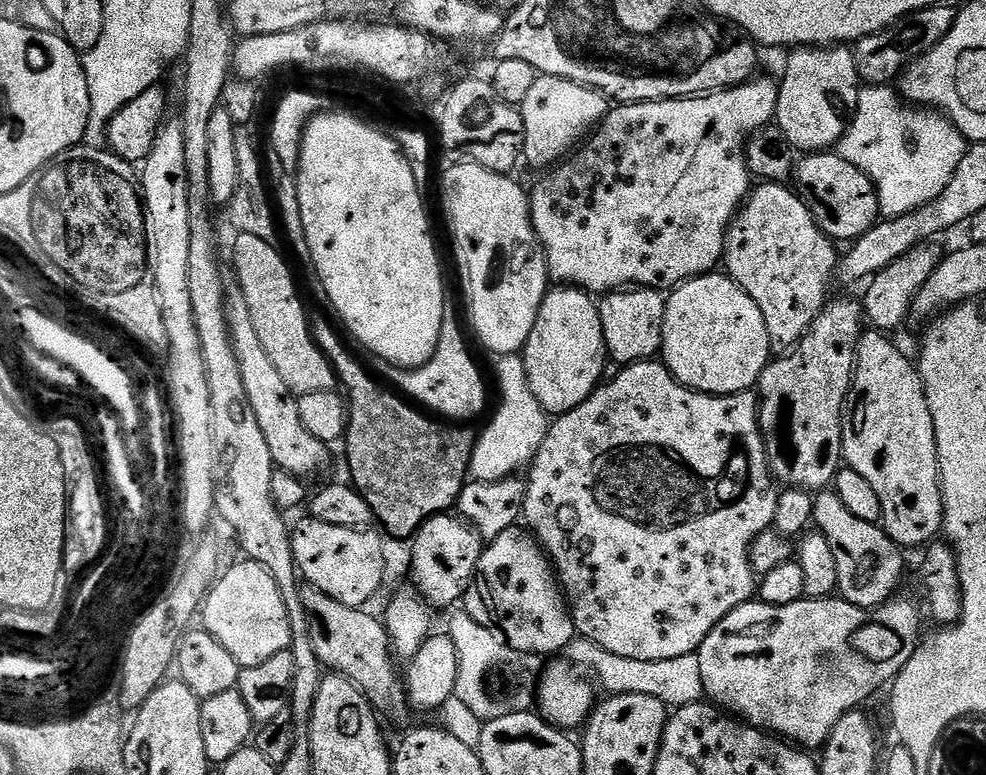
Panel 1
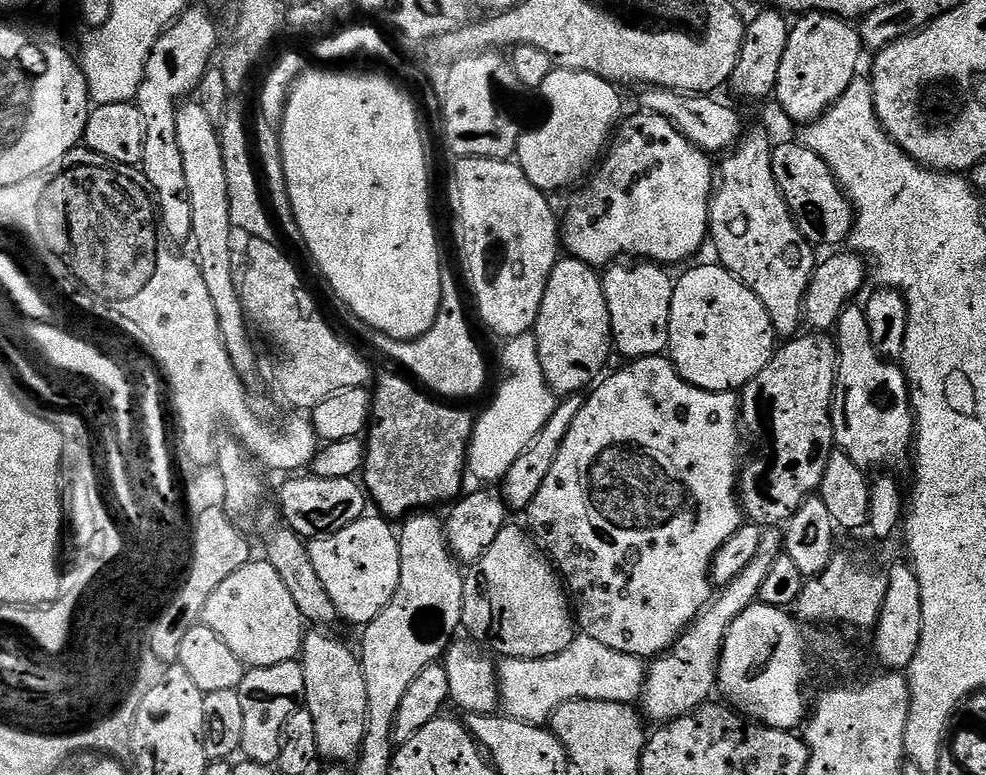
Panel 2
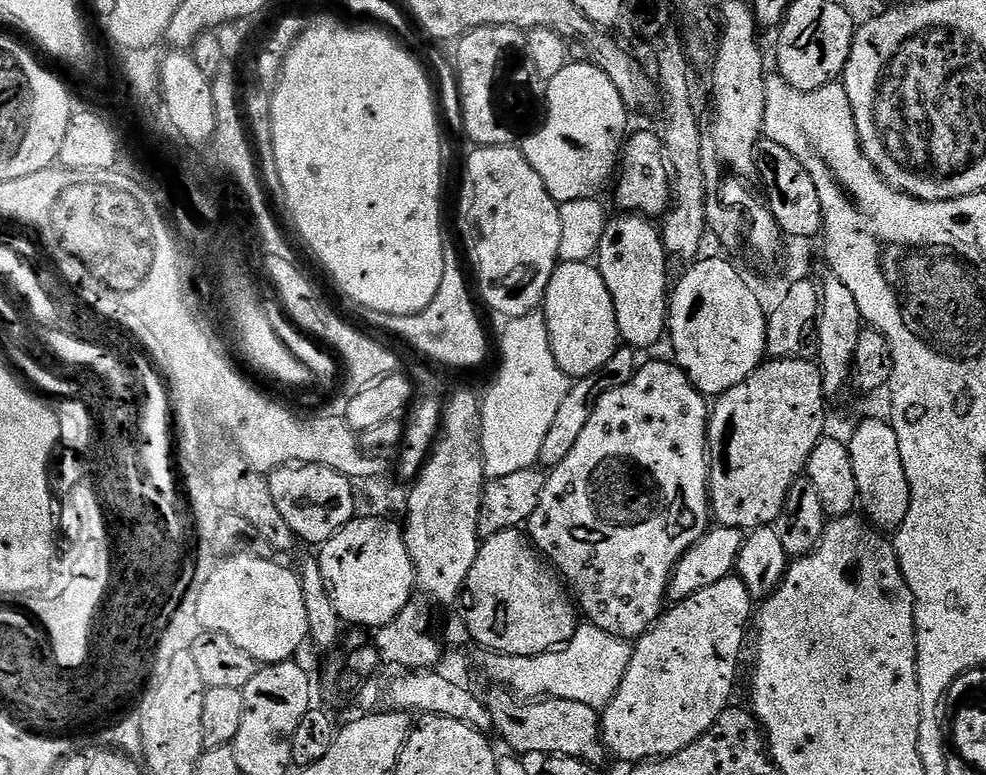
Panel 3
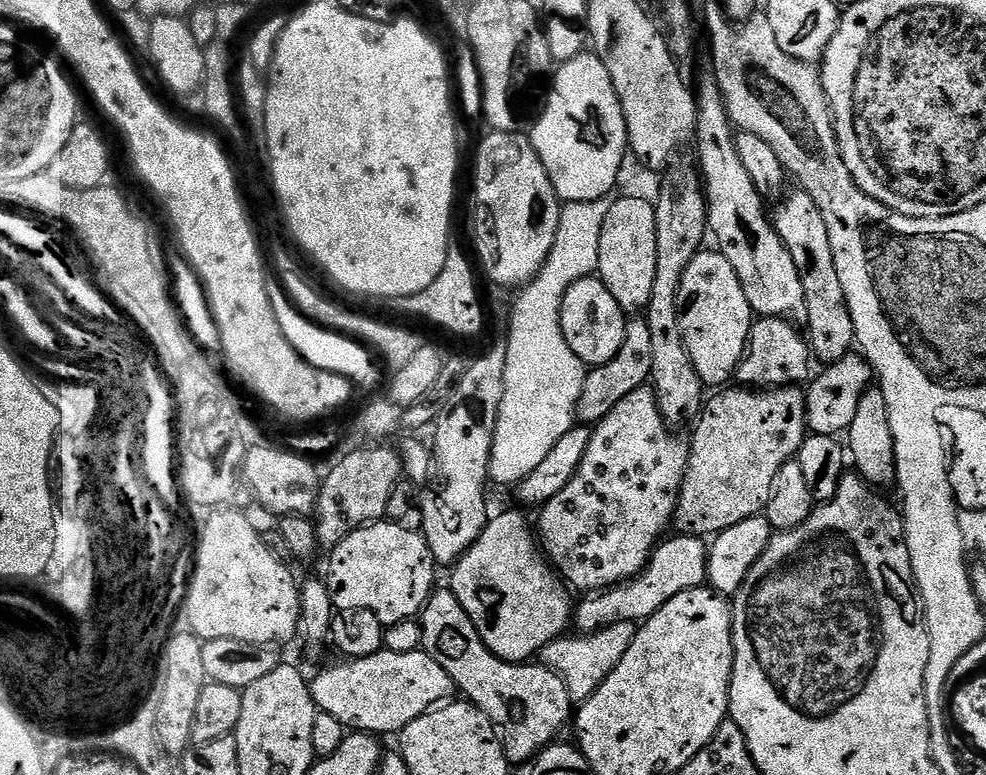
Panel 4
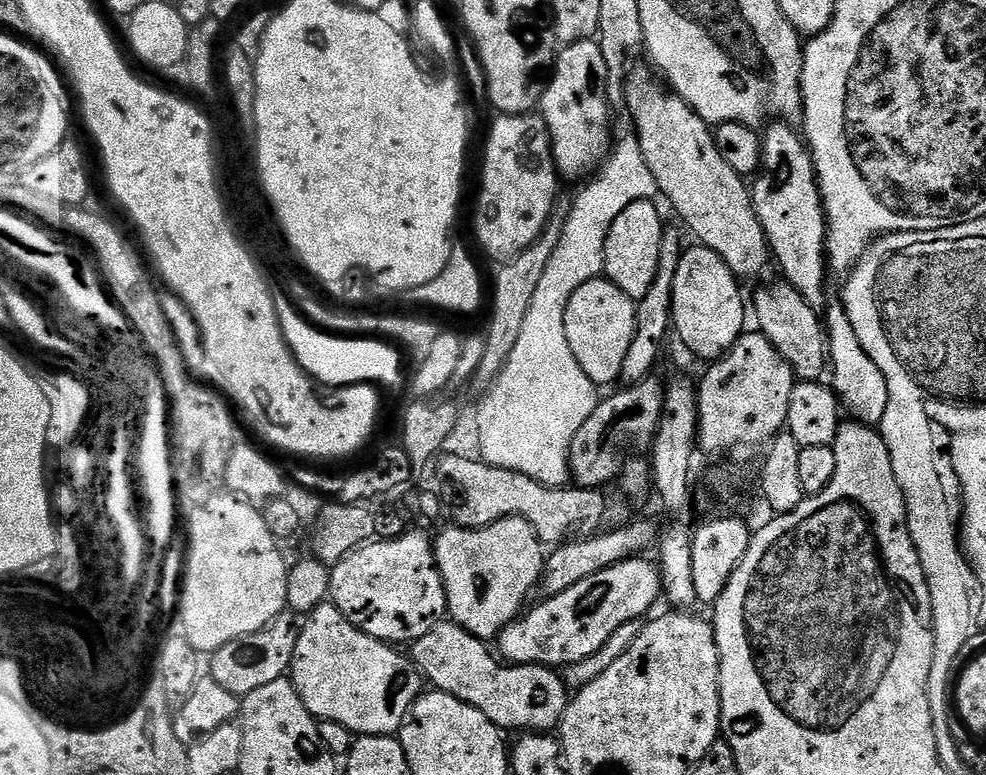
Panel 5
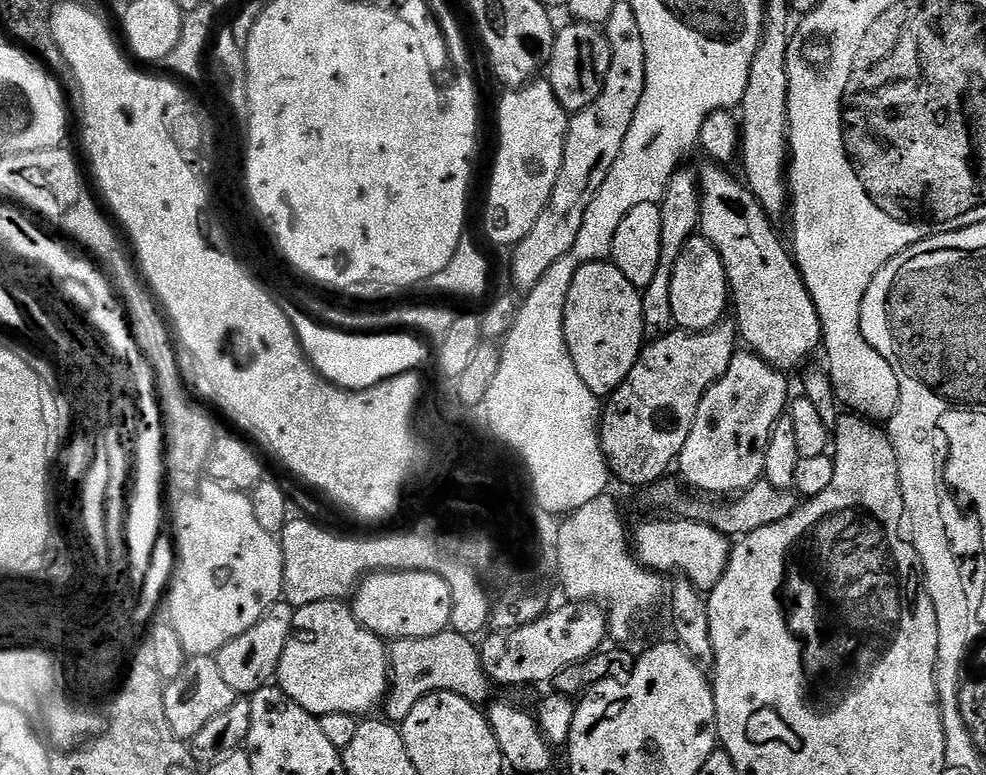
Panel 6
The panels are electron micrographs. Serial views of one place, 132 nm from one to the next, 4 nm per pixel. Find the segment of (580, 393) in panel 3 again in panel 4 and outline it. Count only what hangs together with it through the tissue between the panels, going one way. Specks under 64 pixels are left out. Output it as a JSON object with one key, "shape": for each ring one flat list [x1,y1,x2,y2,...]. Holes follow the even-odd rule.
{"shape":[[632,318,628,320,628,333,622,342,622,350,609,364,593,367,584,379,582,398,578,400,576,407,576,419,581,425,595,426,622,402,628,394,634,394,634,390,645,387,652,379,654,370,654,349,650,338,650,326,647,319]]}

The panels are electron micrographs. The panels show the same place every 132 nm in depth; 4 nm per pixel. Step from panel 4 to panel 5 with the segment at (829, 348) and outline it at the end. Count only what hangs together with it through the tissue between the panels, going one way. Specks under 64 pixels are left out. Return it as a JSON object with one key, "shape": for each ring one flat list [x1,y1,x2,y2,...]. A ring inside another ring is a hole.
{"shape":[[772,122,763,129,760,141,760,173,751,181,752,205,754,214,758,214,758,222,768,239,768,250,771,259,780,267,783,279,818,313,825,311,830,297,828,292,828,276,830,269,826,259,826,237,828,222,824,219,824,200,820,196,820,183,816,180,816,168,812,164,812,154,805,137,796,132,791,123]]}

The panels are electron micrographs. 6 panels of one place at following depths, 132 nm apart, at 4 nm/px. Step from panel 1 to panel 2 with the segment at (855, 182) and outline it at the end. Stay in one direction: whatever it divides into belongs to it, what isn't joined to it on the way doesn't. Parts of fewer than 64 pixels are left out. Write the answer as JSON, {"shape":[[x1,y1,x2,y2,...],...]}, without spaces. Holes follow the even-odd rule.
{"shape":[[796,142,796,144,777,143,772,150,772,165,774,166,774,178,786,198,786,206,790,206,792,216,796,219,796,224,802,230,804,237,813,246,820,246,820,244,843,245,840,243,843,240,845,243,852,235,852,225,856,222,856,214,852,201,840,187,836,175,830,170,830,166,826,166,826,162,822,162,822,158,818,154,814,154,814,150,810,150,802,142]]}

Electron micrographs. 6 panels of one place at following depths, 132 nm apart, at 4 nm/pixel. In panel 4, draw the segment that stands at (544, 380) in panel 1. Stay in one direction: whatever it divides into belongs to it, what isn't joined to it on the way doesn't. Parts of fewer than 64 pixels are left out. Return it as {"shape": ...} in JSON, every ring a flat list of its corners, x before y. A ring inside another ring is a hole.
{"shape":[[590,275,585,280,579,280,566,292,566,298,562,302,562,334,566,334,566,342,574,354,585,366,599,366,609,364,616,357,618,350,622,350,622,342,628,333,628,320,626,313,614,302,614,294,606,290,606,286,595,275]]}

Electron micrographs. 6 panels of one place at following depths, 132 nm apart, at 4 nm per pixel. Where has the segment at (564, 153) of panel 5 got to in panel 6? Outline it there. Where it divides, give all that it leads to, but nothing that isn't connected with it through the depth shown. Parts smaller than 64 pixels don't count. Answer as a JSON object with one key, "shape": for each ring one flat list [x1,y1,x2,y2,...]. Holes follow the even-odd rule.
{"shape":[[579,22,569,25,569,28,561,27,556,33,552,55,546,65,546,79,564,111,575,114,598,98,602,82,606,82,606,70,610,70,610,46,597,25]]}

